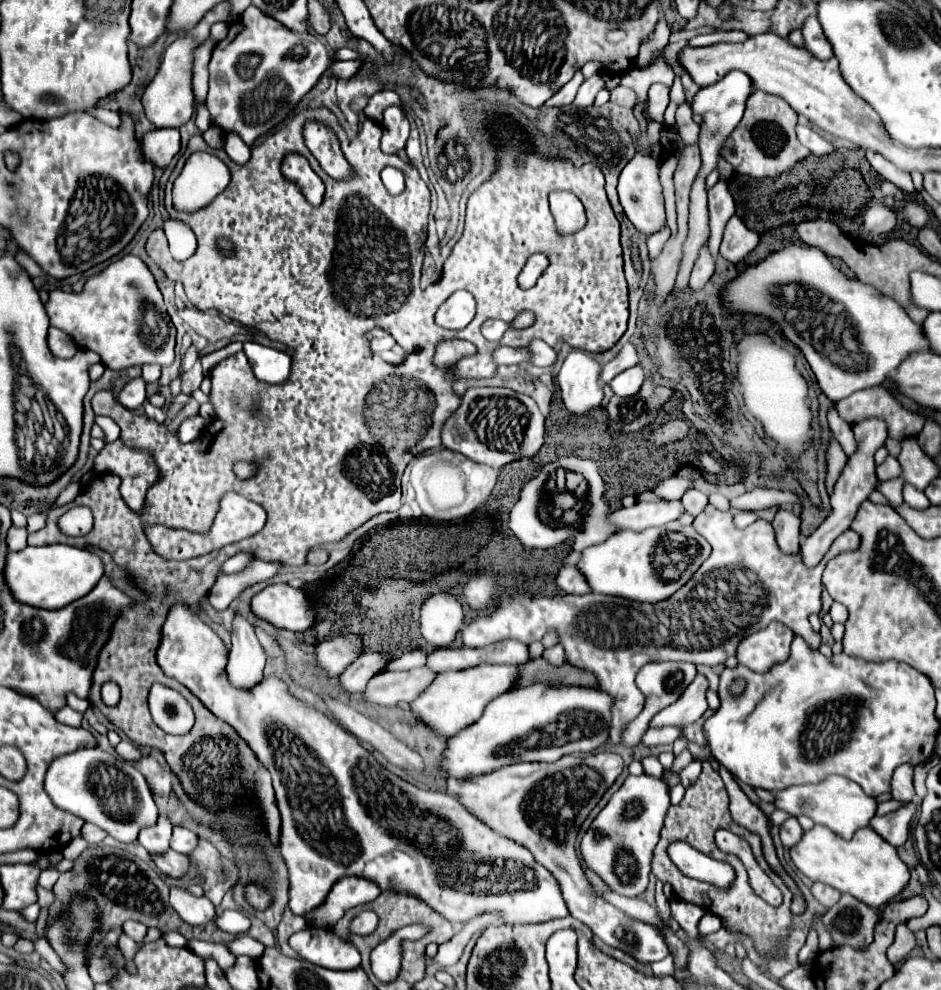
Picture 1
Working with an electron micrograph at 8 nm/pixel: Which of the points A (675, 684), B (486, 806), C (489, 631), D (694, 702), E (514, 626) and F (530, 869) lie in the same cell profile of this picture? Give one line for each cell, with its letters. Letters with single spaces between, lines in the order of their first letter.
A
B
C E
D
F

